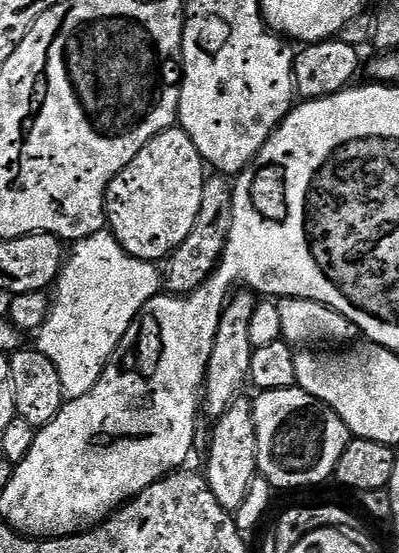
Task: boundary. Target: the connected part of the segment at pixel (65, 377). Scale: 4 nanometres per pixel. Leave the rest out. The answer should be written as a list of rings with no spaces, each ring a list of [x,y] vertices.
[[[111,232],[94,233],[70,246],[59,280],[53,286],[51,311],[37,334],[37,348],[46,355],[49,363],[53,363],[53,367],[57,367],[57,375],[61,375],[61,387],[67,401],[75,401],[85,395],[97,383],[97,379],[101,379],[111,358],[118,354],[119,344],[129,327],[135,324],[139,312],[154,297],[160,296],[160,293],[160,266],[129,255],[129,251],[125,251],[125,247],[117,243]]]

